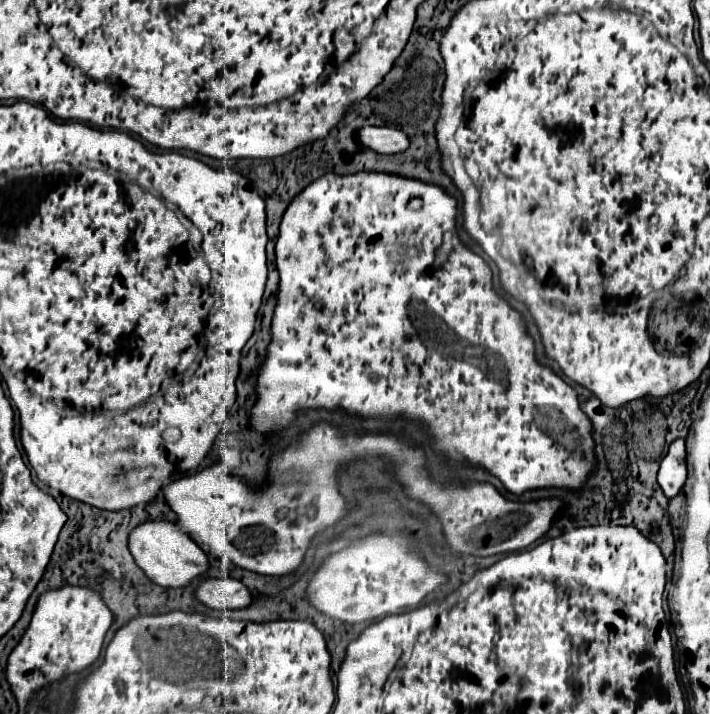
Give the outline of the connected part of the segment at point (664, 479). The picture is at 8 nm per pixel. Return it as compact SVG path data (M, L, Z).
M677 438L669 444L667 456L661 460L661 468L657 474L657 482L667 498L679 494L687 480L687 464L685 464L685 440Z

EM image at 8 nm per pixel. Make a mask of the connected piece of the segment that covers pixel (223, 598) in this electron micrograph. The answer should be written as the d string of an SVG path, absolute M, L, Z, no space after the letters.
M229 576L203 578L195 588L195 596L199 602L215 610L235 610L251 604L251 594L247 586Z

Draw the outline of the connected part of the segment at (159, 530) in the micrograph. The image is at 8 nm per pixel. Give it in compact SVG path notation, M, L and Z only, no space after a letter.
M145 520L143 524L135 526L133 532L129 532L127 542L135 564L147 574L149 580L165 588L187 586L209 566L205 552L185 532L181 532L175 522L169 520Z

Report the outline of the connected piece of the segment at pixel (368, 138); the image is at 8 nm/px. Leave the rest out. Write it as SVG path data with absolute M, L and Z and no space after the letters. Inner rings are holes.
M363 126L357 130L357 142L377 154L397 154L409 146L409 138L401 130Z

